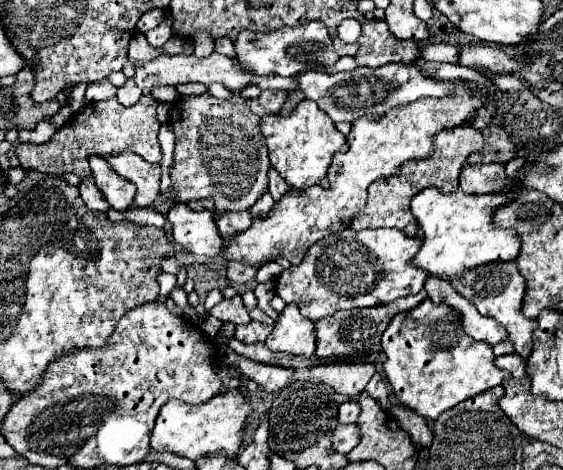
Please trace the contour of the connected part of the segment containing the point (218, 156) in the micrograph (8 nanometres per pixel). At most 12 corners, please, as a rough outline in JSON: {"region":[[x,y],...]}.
{"region":[[284,90],[230,104],[178,96],[172,190],[248,210],[268,190],[260,116]]}

